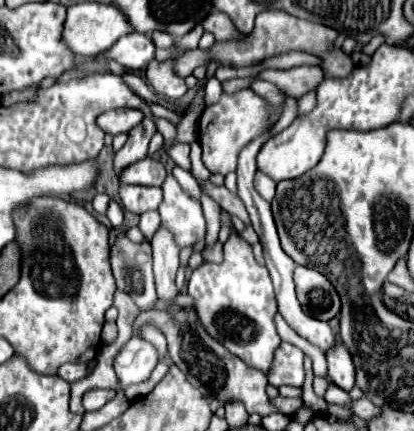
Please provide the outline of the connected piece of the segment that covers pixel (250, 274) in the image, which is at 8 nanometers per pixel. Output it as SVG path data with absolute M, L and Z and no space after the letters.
M233 231L223 245L223 261L203 263L193 271L187 287L193 297L193 309L209 335L221 341L229 353L241 357L249 367L267 373L273 361L273 351L281 343L275 329L277 301L269 271L255 261L251 245Z

